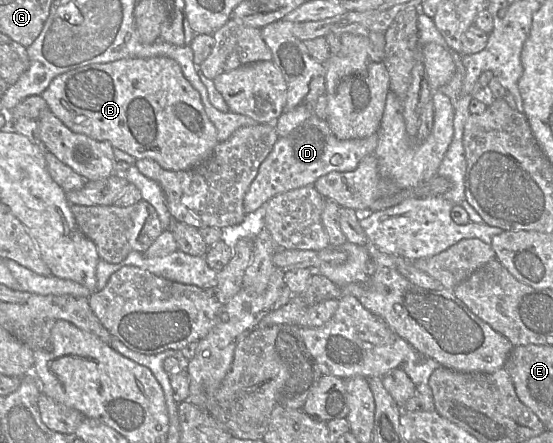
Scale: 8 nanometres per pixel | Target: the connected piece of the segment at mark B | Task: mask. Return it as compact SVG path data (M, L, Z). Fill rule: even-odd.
M169 57L82 66L55 77L41 96L71 131L107 141L136 160L154 160L166 170L184 171L201 165L219 143L199 92Z

